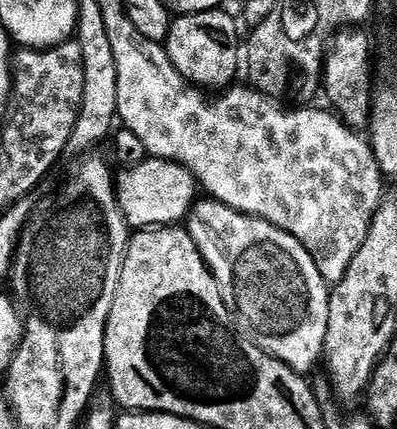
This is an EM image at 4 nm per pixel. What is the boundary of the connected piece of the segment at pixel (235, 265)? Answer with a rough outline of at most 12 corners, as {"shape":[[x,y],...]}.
{"shape":[[200,200],[189,232],[225,303],[310,374],[331,289],[273,223]]}

